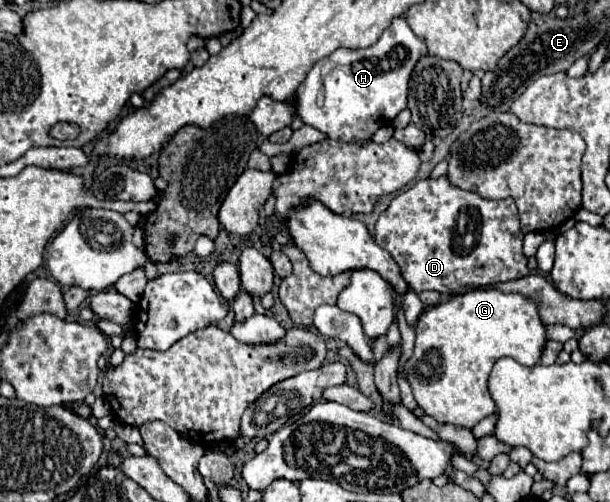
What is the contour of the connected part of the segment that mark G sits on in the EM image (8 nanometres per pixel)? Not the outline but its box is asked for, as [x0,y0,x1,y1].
[406,288,546,428]

